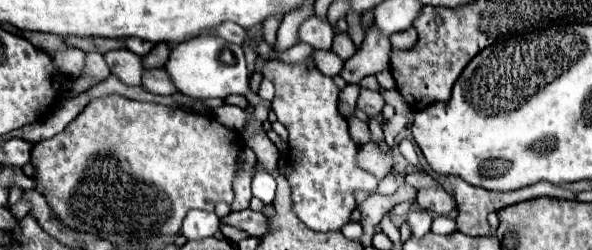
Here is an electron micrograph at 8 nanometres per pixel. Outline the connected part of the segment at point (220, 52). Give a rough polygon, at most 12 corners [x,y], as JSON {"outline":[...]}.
{"outline":[[194,37],[170,51],[164,71],[192,99],[246,95],[242,47]]}

